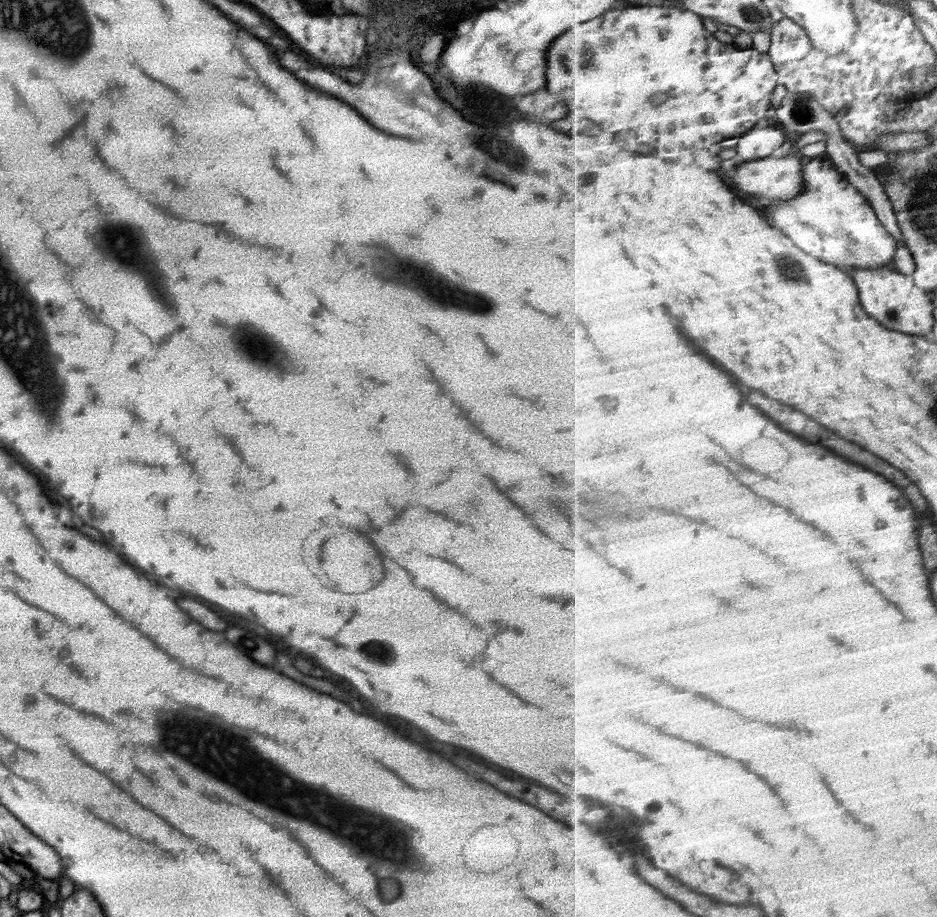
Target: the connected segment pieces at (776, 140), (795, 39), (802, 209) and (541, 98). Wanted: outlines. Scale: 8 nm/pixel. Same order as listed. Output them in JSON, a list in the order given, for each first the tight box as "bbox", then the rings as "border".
[{"bbox":[736,123,787,162],"border":[[[774,123],[767,127],[756,126],[744,136],[739,137],[736,156],[743,162],[768,158],[780,150],[786,141],[787,134],[784,133],[782,125]]]},{"bbox":[769,17,815,65],"border":[[[784,17],[776,23],[771,38],[769,53],[778,65],[802,60],[815,48],[806,28],[793,18]]]},{"bbox":[768,154,899,270],"border":[[[828,154],[807,160],[804,178],[805,189],[797,197],[780,200],[768,206],[768,222],[772,222],[772,226],[784,230],[802,250],[838,266],[847,264],[854,268],[874,270],[894,260],[899,249],[899,239],[879,219],[871,199],[851,183],[847,174],[838,169],[835,161]]]},{"bbox":[516,89,566,122],"border":[[[545,89],[538,90],[538,92],[530,94],[530,96],[518,96],[516,108],[524,116],[530,116],[536,122],[540,122],[540,120],[560,120],[560,118],[566,118],[564,106],[558,102],[558,98],[554,94],[550,94]]]}]

